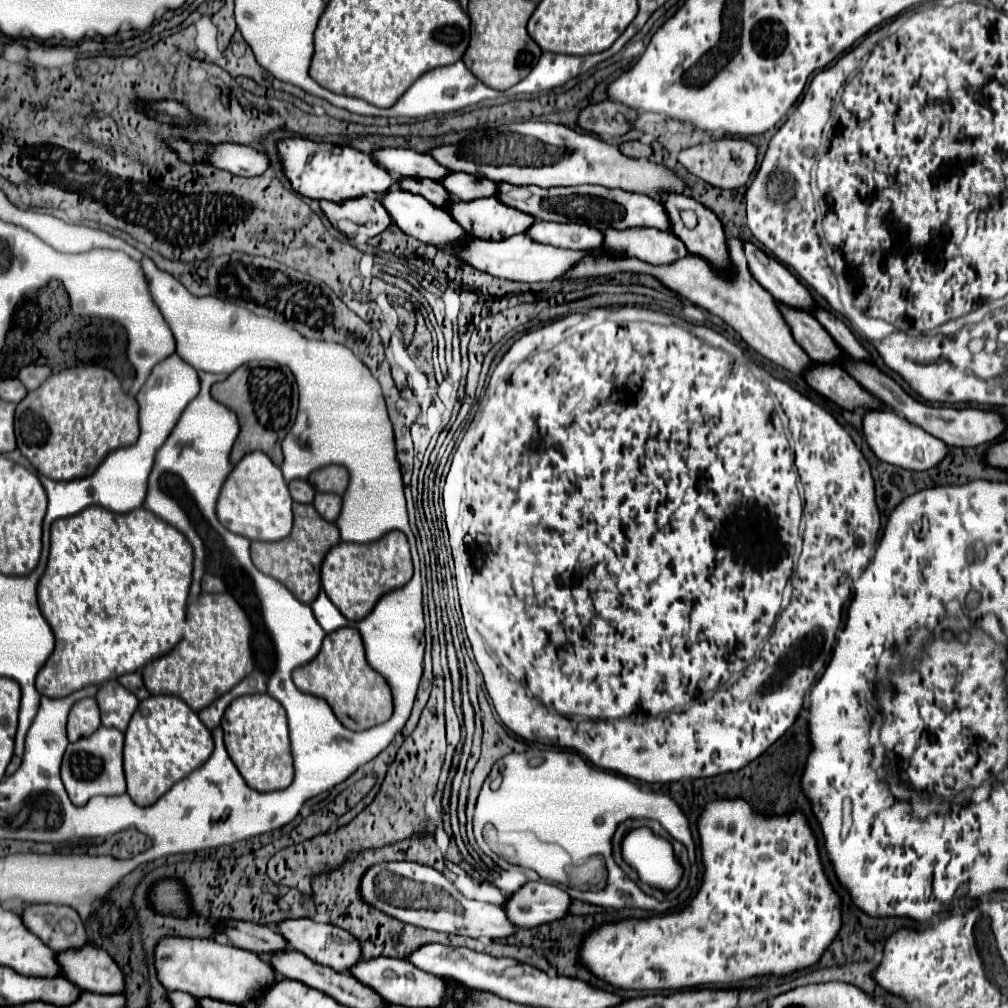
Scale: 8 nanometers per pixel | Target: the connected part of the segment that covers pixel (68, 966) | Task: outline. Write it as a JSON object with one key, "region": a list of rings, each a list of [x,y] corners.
{"region":[[[93,942],[85,944],[81,950],[59,952],[57,960],[65,970],[65,978],[73,980],[85,992],[97,994],[123,994],[125,992],[125,978],[115,960],[105,952],[99,950]]]}

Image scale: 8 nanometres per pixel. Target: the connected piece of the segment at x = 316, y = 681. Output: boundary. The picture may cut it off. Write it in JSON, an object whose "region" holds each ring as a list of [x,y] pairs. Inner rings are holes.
{"region":[[[341,628],[327,634],[321,652],[309,664],[293,672],[293,682],[299,690],[327,700],[337,720],[349,730],[367,730],[393,716],[391,688],[387,680],[369,666],[361,634],[355,628]],[[307,676],[309,676],[309,690],[307,690]]]}

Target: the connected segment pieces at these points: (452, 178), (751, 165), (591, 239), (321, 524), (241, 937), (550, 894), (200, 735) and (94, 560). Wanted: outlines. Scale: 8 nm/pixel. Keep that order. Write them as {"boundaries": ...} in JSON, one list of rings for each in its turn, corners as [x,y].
{"boundaries":[[[[453,172],[441,184],[449,190],[449,194],[453,194],[453,200],[461,200],[461,202],[497,196],[497,184],[495,182],[489,182],[487,178],[477,178],[471,174]]],[[[721,138],[705,140],[697,146],[679,152],[679,162],[701,180],[717,188],[741,188],[751,178],[757,164],[757,146],[745,138]]],[[[535,222],[527,234],[543,244],[551,244],[555,248],[573,248],[573,250],[589,250],[597,248],[603,242],[603,232],[585,224],[557,224],[557,222]]],[[[295,504],[293,512],[295,512],[293,532],[279,542],[251,542],[251,558],[253,558],[253,564],[263,574],[279,580],[289,592],[293,592],[293,596],[299,602],[311,604],[321,590],[321,578],[319,578],[321,562],[325,554],[335,544],[341,542],[341,538],[339,538],[337,526],[333,522],[323,520],[313,508],[313,504]]],[[[229,922],[223,932],[231,938],[235,946],[255,952],[259,956],[273,956],[289,948],[289,942],[281,934],[277,934],[269,926],[253,922]]],[[[529,882],[505,904],[509,920],[519,928],[535,928],[567,916],[571,896],[559,886]]],[[[149,696],[133,714],[125,732],[125,778],[127,794],[137,806],[151,806],[175,782],[207,762],[213,738],[197,712],[177,696]]],[[[89,506],[73,518],[53,522],[49,562],[37,596],[41,614],[55,634],[55,650],[37,674],[37,690],[49,698],[65,698],[89,684],[137,672],[151,660],[169,654],[185,628],[191,574],[193,548],[189,540],[145,508],[113,514],[101,506]]]]}

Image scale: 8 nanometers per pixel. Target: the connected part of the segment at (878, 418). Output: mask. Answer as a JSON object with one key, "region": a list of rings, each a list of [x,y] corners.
{"region":[[[889,410],[865,412],[863,434],[865,434],[869,448],[875,452],[875,456],[881,462],[887,462],[887,464],[911,470],[911,472],[925,472],[929,468],[937,466],[949,454],[949,446],[945,442],[923,432],[919,426],[911,426],[909,422],[905,422],[905,418],[895,416]]]}

